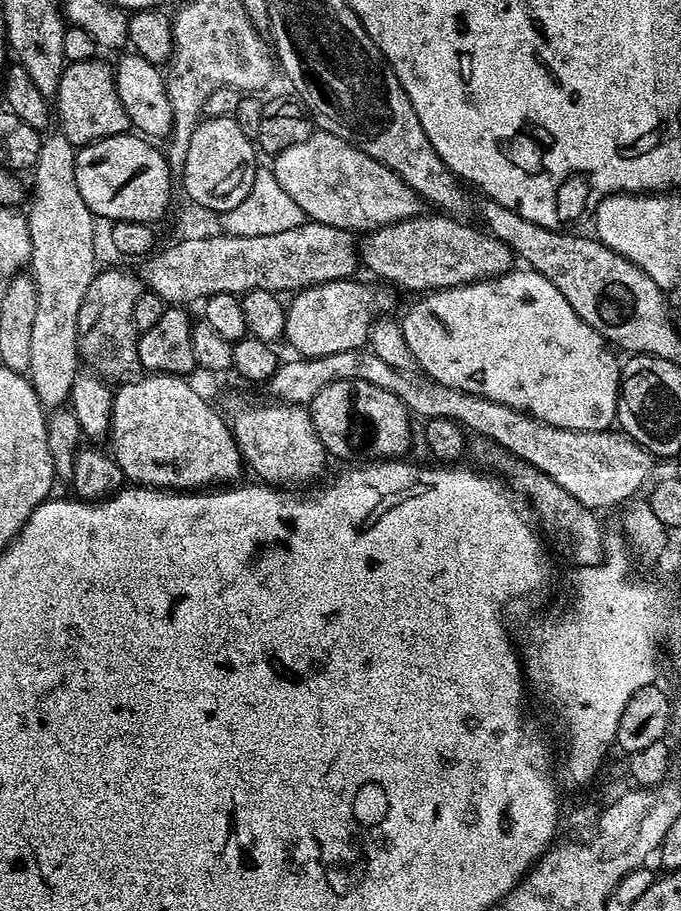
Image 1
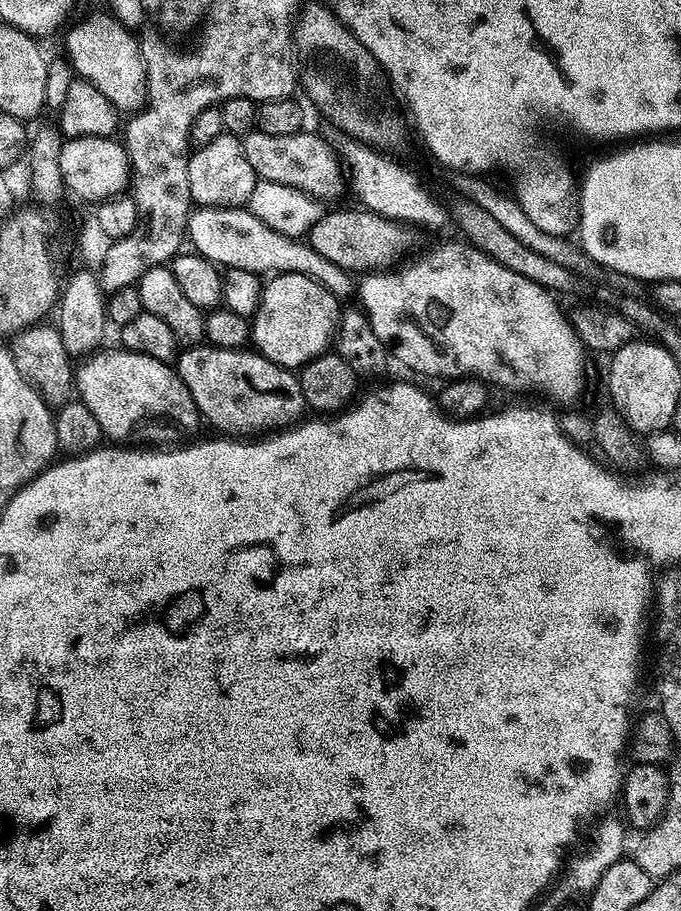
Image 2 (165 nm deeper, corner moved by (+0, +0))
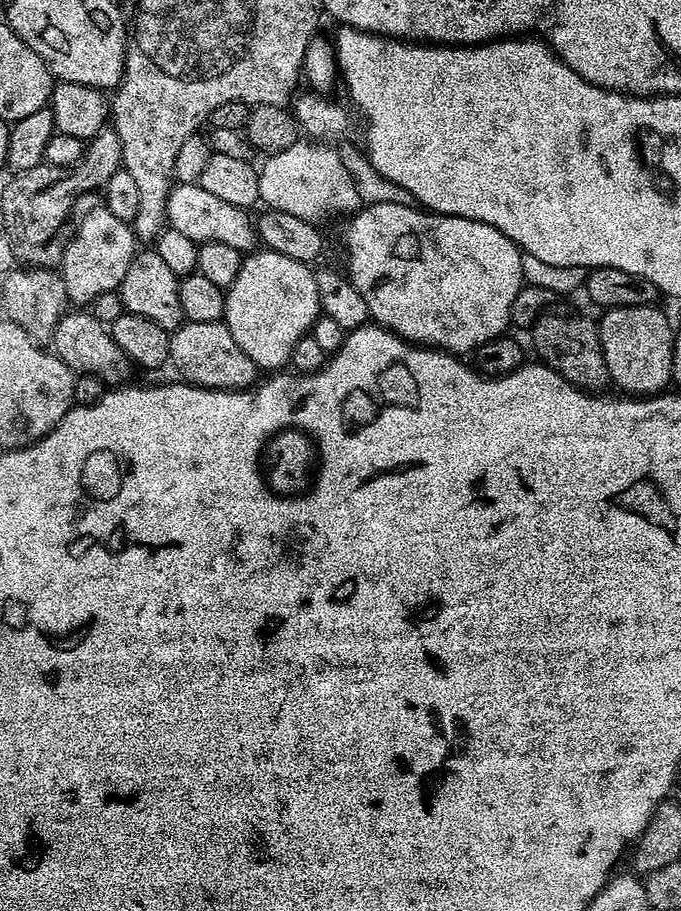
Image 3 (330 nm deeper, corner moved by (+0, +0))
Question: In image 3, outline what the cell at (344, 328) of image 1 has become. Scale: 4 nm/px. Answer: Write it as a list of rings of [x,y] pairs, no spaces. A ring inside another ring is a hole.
[[[253,250],[245,255],[242,266],[238,270],[238,278],[234,280],[232,285],[226,289],[224,294],[224,318],[223,323],[230,330],[230,334],[234,334],[234,342],[238,342],[238,346],[242,350],[242,354],[246,354],[246,358],[250,358],[256,364],[257,369],[272,368],[268,370],[280,370],[291,361],[294,346],[300,339],[309,335],[313,331],[312,323],[316,319],[321,319],[322,311],[320,307],[318,284],[315,282],[314,271],[307,263],[295,261],[294,258],[287,257],[286,254],[276,253],[269,250]]]

